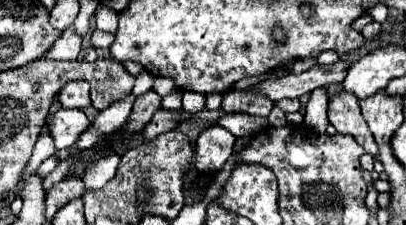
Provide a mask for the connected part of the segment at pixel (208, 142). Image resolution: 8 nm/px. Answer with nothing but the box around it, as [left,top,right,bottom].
[194,126,234,172]

